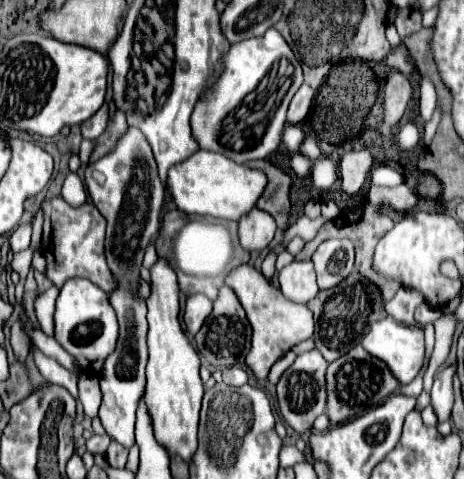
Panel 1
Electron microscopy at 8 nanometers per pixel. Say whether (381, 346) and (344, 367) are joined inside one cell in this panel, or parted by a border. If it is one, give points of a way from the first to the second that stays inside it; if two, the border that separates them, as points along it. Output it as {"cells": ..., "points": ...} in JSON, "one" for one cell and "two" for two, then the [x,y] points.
{"cells":"two","points":[[362,343],[364,349],[370,355],[381,359],[388,365],[389,370],[392,371],[401,386]]}

